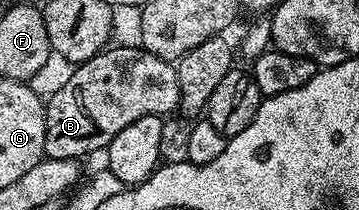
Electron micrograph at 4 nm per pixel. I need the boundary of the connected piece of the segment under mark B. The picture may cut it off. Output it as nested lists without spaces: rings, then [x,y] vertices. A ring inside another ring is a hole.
[[[109,46],[100,52],[94,58],[90,58],[84,64],[77,64],[71,69],[72,73],[68,76],[68,81],[53,94],[47,97],[44,113],[46,114],[46,142],[44,143],[44,154],[50,160],[75,160],[79,161],[80,156],[88,156],[91,152],[107,149],[108,143],[114,138],[114,134],[118,134],[122,130],[126,130],[126,126],[130,126],[130,122],[138,122],[138,118],[146,118],[147,116],[167,117],[169,114],[175,113],[180,107],[180,90],[178,82],[178,74],[176,73],[176,64],[170,60],[163,60],[154,54],[150,54],[142,46],[136,48],[115,48]]]

